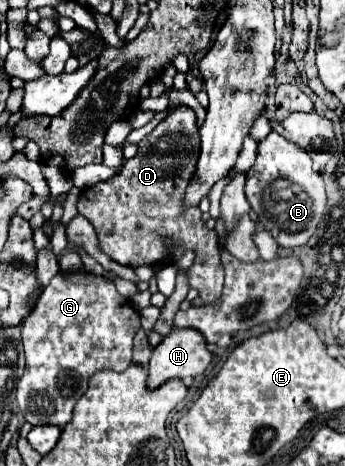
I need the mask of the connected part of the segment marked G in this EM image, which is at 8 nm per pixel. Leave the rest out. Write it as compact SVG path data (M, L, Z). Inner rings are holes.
M58 272L42 290L32 314L26 316L22 328L22 344L26 354L24 374L16 382L18 408L26 422L66 426L72 420L74 404L84 396L88 378L100 370L124 372L132 364L132 338L140 328L140 314L118 294L114 282L90 272Z

